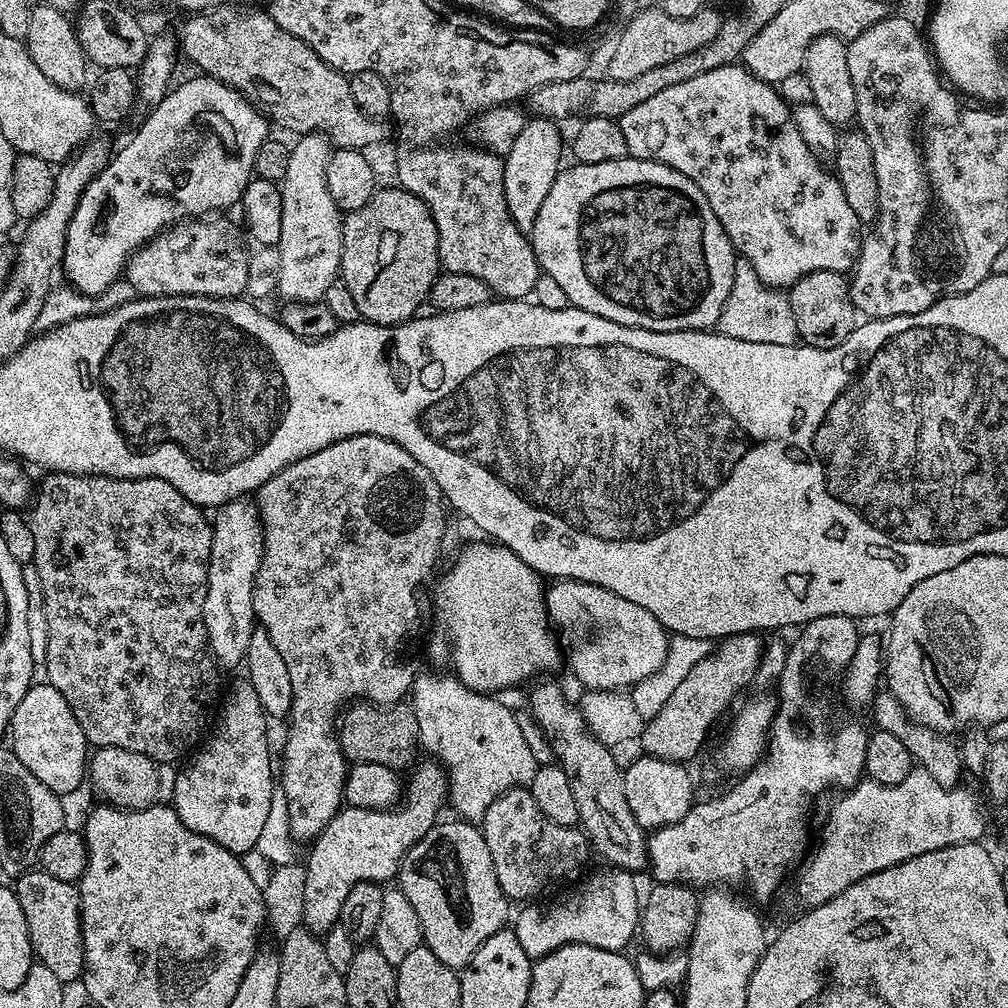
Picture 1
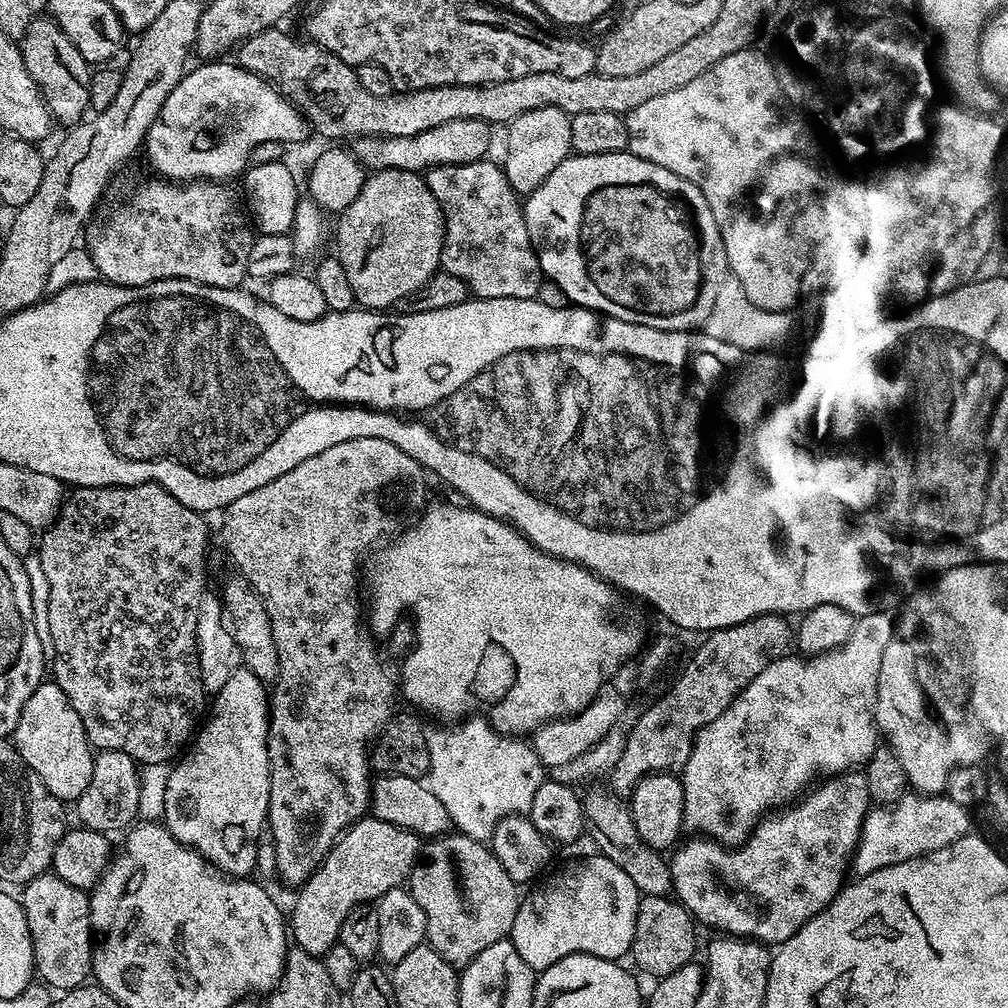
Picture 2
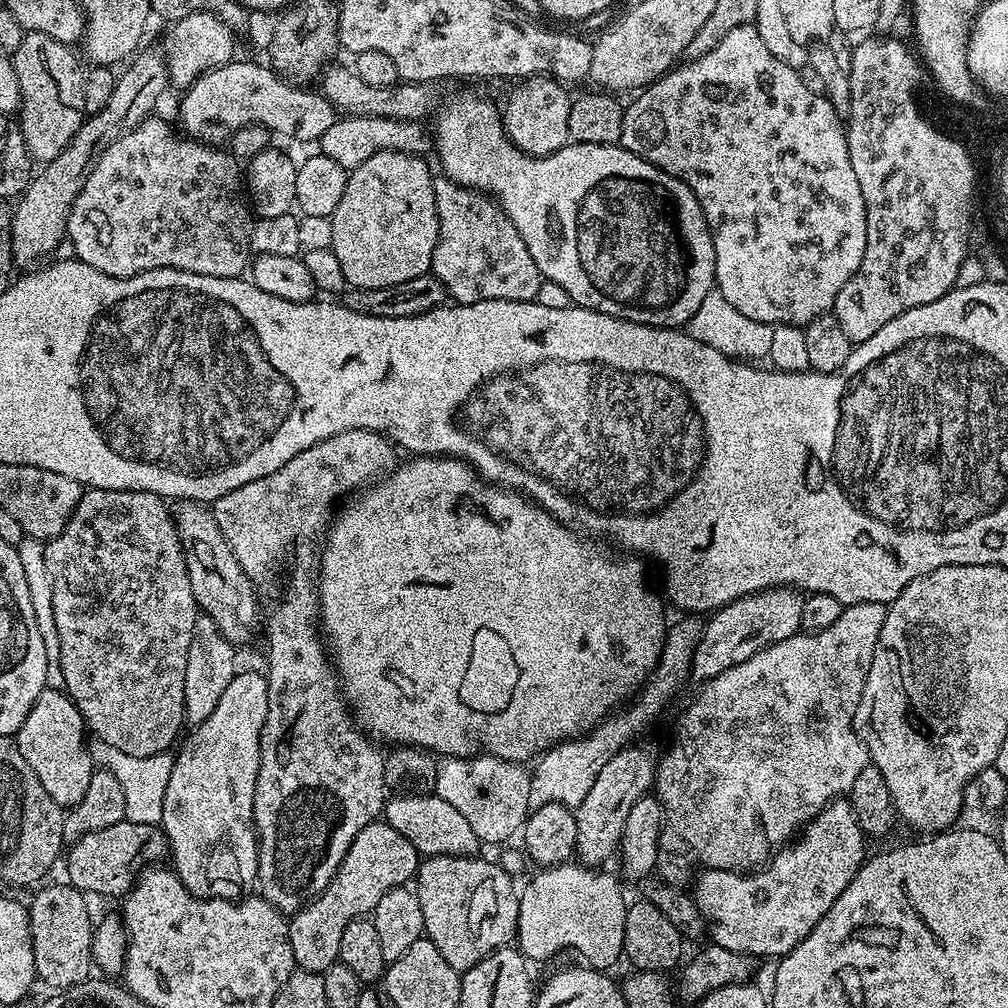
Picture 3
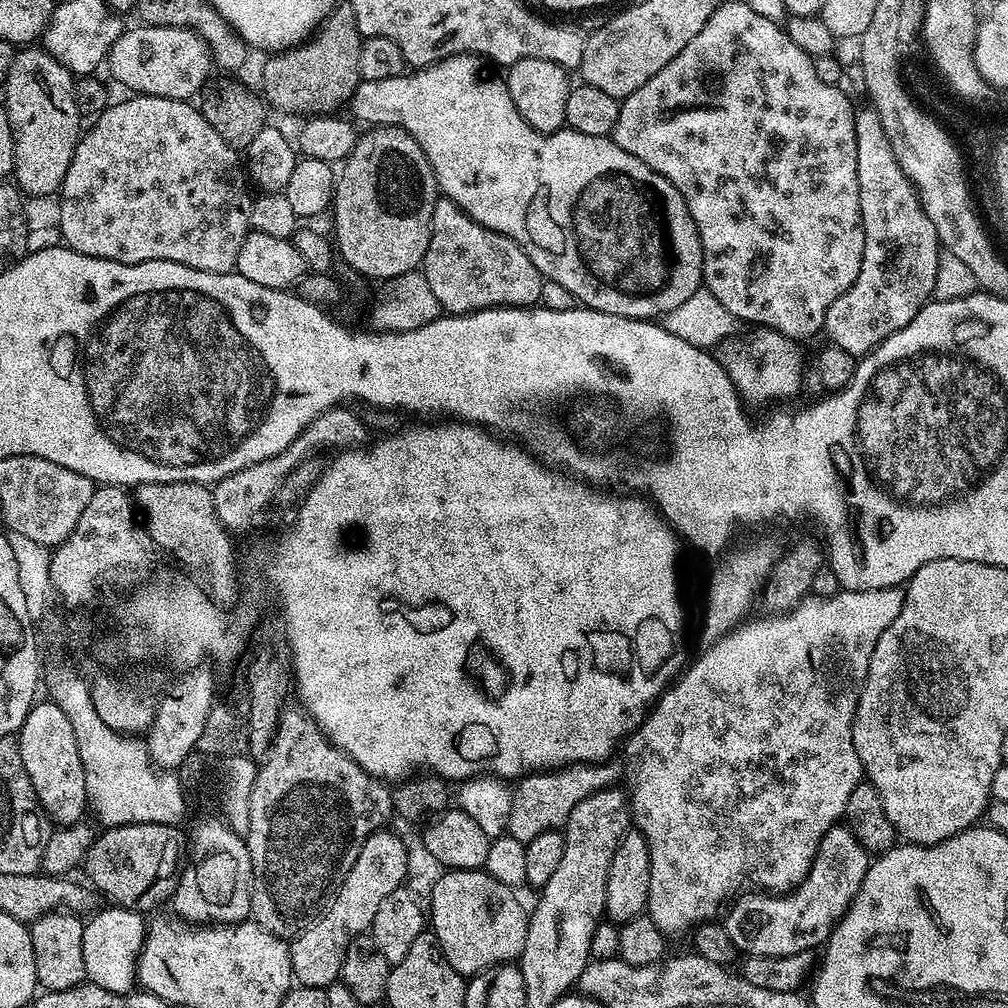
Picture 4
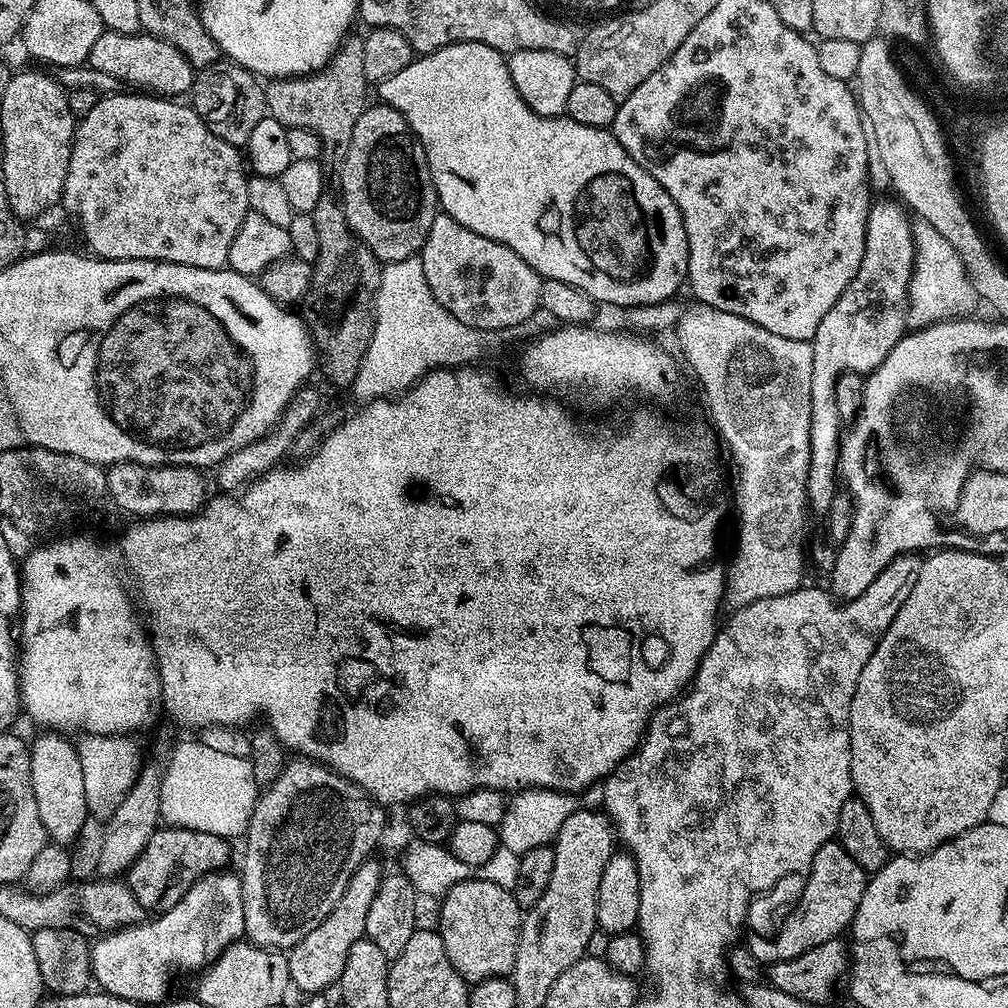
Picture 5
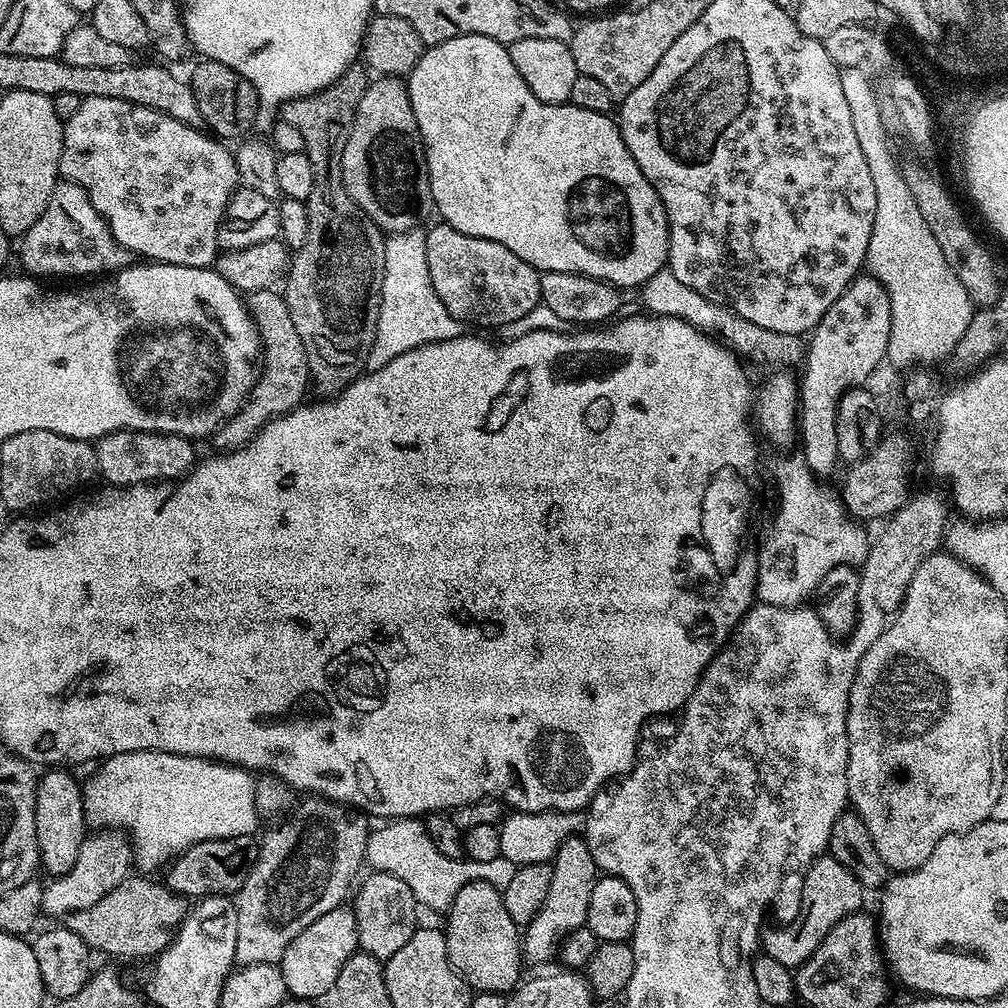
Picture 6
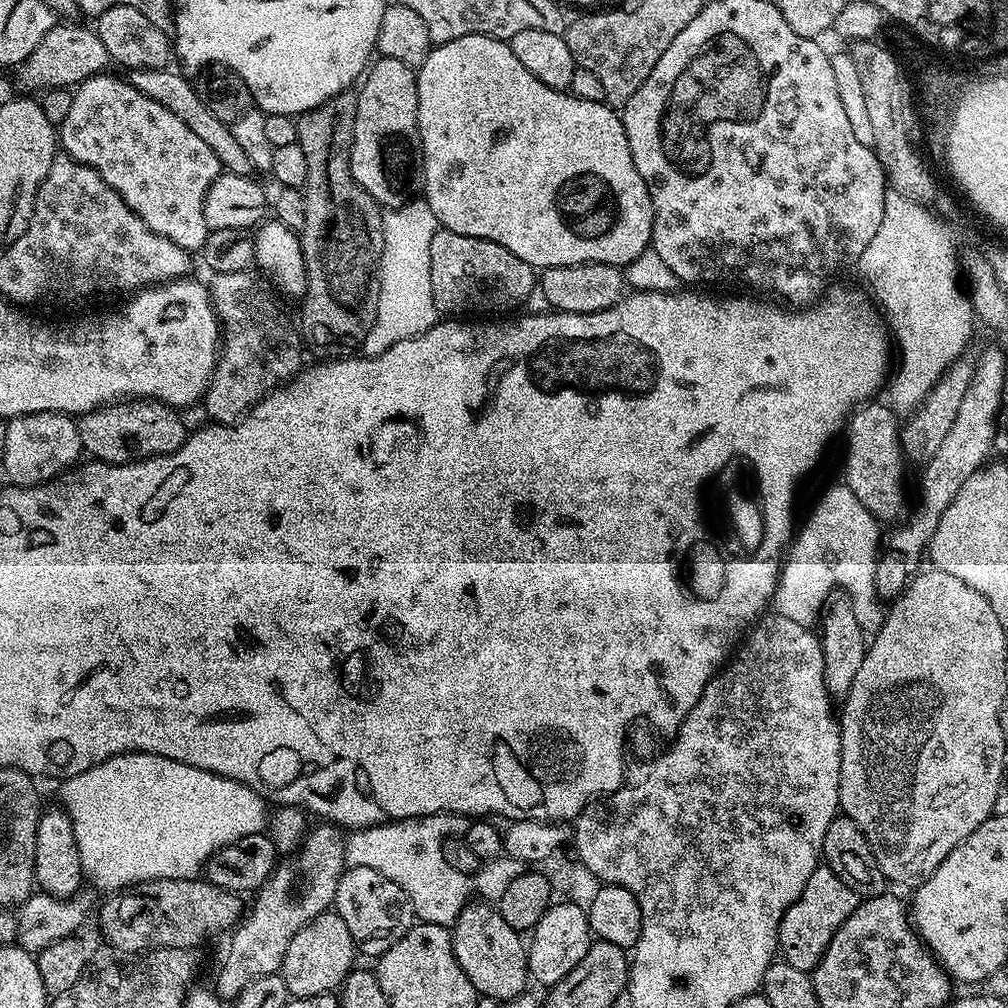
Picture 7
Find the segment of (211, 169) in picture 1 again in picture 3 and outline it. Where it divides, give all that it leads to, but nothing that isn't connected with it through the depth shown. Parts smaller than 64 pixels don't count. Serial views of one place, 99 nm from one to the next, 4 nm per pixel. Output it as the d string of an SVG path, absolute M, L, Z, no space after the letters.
M233 59L232 63L224 64L220 68L210 70L202 74L183 93L180 100L180 124L183 135L190 136L194 140L200 140L203 144L220 146L231 137L239 128L245 128L251 124L261 124L269 132L277 137L289 136L292 140L319 141L321 134L330 130L338 119L336 107L328 101L319 91L307 92L307 87L291 88L287 79L276 75L275 71L267 63L255 64L252 60Z

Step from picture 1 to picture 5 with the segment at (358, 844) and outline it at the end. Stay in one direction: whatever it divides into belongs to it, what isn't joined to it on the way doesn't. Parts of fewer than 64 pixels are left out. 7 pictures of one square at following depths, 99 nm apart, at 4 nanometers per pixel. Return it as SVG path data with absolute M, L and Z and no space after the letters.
M376 858L364 861L350 878L346 890L342 890L342 898L330 910L330 914L310 934L306 934L287 953L288 979L293 989L301 988L304 994L324 994L328 987L339 985L342 966L346 966L346 957L350 954L350 946L354 942L365 939L366 914L370 914L370 902L374 902L374 894L378 894L378 886L386 875L380 869Z

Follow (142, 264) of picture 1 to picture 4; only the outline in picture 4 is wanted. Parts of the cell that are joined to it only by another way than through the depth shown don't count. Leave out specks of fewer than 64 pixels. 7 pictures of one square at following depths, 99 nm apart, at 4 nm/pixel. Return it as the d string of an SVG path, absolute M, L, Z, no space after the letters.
M132 94L127 98L129 100L124 100L121 104L109 103L107 110L91 121L92 129L89 132L87 129L76 142L70 170L66 170L66 178L58 193L58 199L60 199L58 229L63 236L63 243L74 249L75 252L80 252L83 256L93 256L123 264L165 260L182 266L190 266L194 270L202 270L203 272L233 271L238 262L238 250L242 250L242 242L248 237L252 228L251 210L254 201L253 194L248 193L250 180L246 175L241 153L229 146L222 138L222 134L218 134L218 130L214 130L214 126L210 126L210 122L206 122L203 111L197 105L195 108L195 103L139 94Z

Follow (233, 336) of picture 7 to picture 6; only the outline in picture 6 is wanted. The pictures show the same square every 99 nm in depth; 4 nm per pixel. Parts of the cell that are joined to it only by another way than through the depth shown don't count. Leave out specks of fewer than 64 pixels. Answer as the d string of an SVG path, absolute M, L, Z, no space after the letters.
M272 288L249 292L246 296L246 307L260 335L262 367L259 369L256 385L252 388L252 395L214 434L214 441L216 440L217 446L220 447L217 449L220 450L243 448L275 416L285 416L292 409L299 408L305 399L304 391L307 390L308 384L310 388L306 346L302 346L302 338L298 338L298 329L290 318L290 310L283 295Z

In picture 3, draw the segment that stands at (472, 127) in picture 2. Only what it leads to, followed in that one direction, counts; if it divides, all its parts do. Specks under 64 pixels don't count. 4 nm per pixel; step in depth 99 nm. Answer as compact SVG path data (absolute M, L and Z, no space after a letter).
M349 116L338 118L330 130L321 134L318 141L319 155L338 162L338 166L349 170L362 166L366 158L374 158L379 152L427 153L430 148L430 132L419 120L391 120L381 116Z

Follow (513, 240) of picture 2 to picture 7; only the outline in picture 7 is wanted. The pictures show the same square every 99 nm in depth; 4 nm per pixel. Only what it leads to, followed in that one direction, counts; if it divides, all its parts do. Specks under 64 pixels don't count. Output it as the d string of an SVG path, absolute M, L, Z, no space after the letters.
M440 228L430 241L430 286L437 313L451 314L456 318L488 318L493 314L511 313L508 311L519 304L520 307L527 305L530 294L538 287L538 272L526 262L522 262L518 254L510 254L506 246L498 246L498 242L458 234L449 228Z

